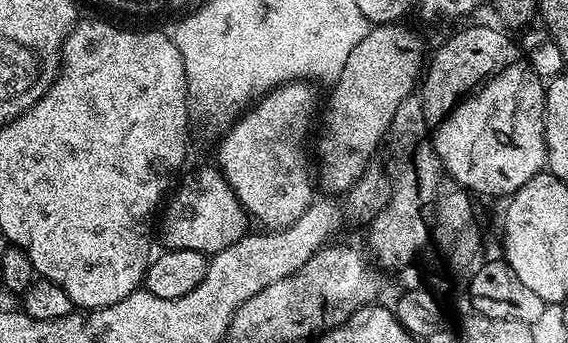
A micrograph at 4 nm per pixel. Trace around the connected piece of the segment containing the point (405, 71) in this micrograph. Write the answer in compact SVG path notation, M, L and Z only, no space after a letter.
M398 22L396 24L379 24L370 27L369 32L363 38L363 42L359 42L359 46L355 46L355 50L351 50L351 54L347 54L347 66L343 66L343 70L337 76L335 83L332 85L333 93L329 96L329 105L325 108L325 125L321 128L321 137L317 140L317 156L315 164L321 167L321 180L319 176L319 184L326 188L326 193L337 194L333 192L341 192L341 194L348 193L350 188L355 186L357 179L365 173L366 168L369 167L373 156L377 152L377 147L381 144L381 139L387 136L389 127L391 126L391 118L395 118L395 110L399 110L399 102L403 102L403 98L414 95L415 89L418 87L419 81L423 76L423 60L421 64L421 44L417 41L417 36L409 28L404 28L404 23Z

